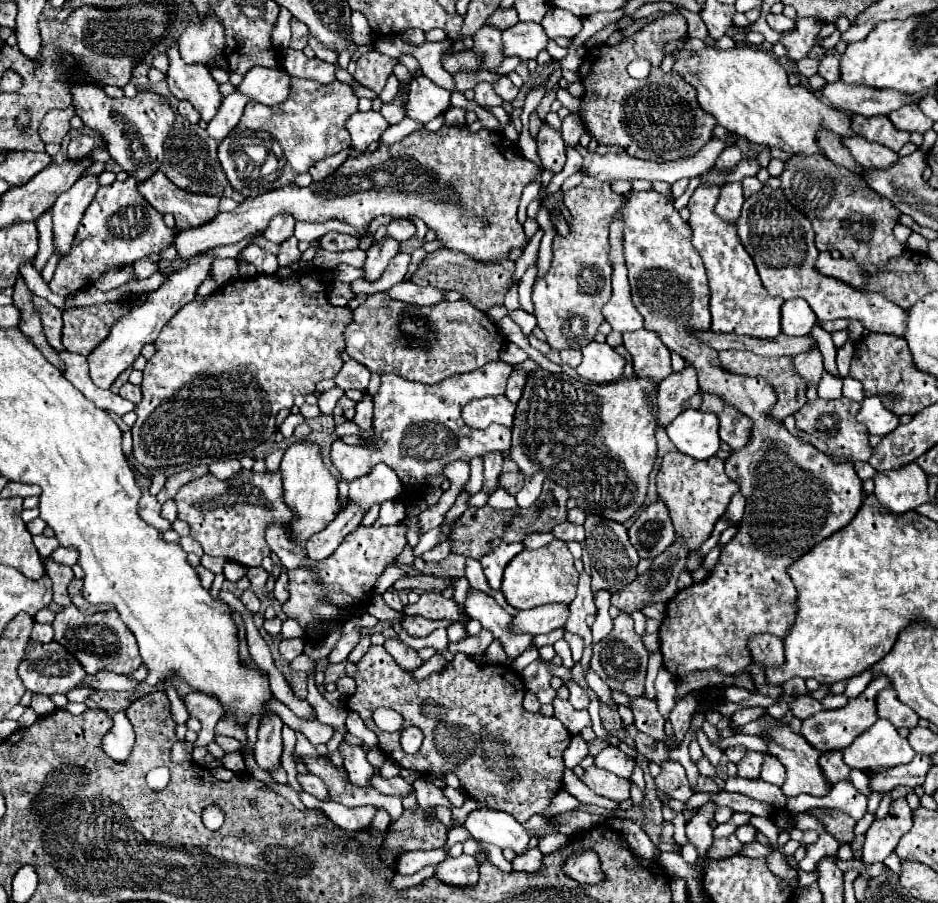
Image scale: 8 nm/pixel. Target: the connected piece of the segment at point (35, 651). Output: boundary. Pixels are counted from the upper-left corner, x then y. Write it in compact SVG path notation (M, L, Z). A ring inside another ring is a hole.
M31 641L29 649L27 649L27 657L19 665L19 677L21 677L23 685L33 693L43 693L43 695L61 693L61 695L67 695L71 689L79 687L85 681L87 673L83 671L83 667L79 667L79 661L75 659L75 655L71 655L61 643L53 641L53 643L41 645L41 643Z

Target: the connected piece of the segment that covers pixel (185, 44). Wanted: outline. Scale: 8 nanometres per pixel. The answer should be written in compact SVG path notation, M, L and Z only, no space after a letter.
M211 15L203 21L189 21L185 33L179 39L179 53L185 63L207 65L213 57L221 55L225 47L225 35L221 23Z

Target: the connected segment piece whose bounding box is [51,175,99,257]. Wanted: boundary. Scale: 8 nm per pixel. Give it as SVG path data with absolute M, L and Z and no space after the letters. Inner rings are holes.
M81 177L77 179L65 193L59 195L53 211L53 245L59 257L65 257L67 251L71 251L71 243L75 239L75 231L79 227L79 221L83 219L83 213L91 199L95 197L99 185L97 177Z

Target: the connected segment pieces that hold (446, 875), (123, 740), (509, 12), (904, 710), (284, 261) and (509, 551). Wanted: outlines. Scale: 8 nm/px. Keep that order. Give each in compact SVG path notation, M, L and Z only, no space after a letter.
M465 853L457 859L447 857L437 865L435 877L451 887L473 887L479 879L479 863Z
M125 711L113 713L113 727L111 731L103 737L103 751L113 759L113 761L127 761L135 743L135 731L133 725L129 723Z
M499 7L485 23L493 23L493 27L497 27L497 29L507 29L507 27L511 27L511 25L515 25L519 19L517 19L517 11L511 7L511 9L503 9L503 7Z
M885 689L877 697L877 713L881 719L891 721L895 727L915 727L919 723L919 715L911 711L905 703L901 703L893 689Z
M291 237L291 239L287 239L285 243L279 245L277 259L279 259L281 267L287 267L287 265L291 265L291 263L295 263L295 261L301 259L301 251L297 247L297 239L295 237Z
M509 543L509 545L499 545L497 549L493 549L491 553L487 553L483 559L481 559L481 565L483 565L483 571L485 571L485 577L491 585L491 589L499 591L501 589L501 579L503 579L503 571L507 567L507 563L519 553L523 551L523 545L521 543Z

